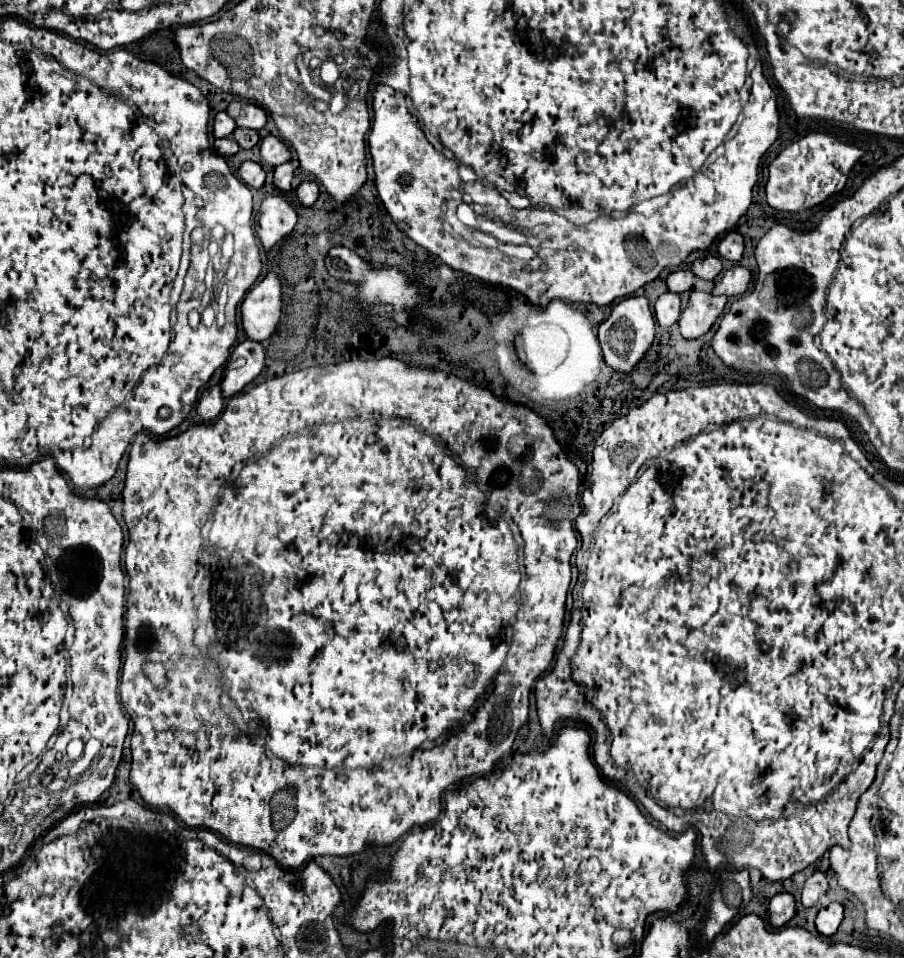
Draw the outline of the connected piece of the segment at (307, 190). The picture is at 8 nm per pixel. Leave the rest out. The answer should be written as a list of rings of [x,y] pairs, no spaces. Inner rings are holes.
[[[302,181],[296,187],[296,197],[304,207],[312,207],[318,199],[318,185],[314,181]]]

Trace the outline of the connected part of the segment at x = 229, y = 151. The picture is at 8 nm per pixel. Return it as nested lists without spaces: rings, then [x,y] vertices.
[[[226,137],[226,139],[216,139],[214,141],[214,151],[222,157],[230,157],[230,155],[236,155],[238,153],[238,143],[232,139],[232,137]]]

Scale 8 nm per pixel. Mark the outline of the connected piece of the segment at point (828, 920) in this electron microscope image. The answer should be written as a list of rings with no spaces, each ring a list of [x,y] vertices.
[[[830,903],[826,909],[820,909],[820,913],[816,915],[816,927],[822,935],[830,937],[838,931],[842,919],[844,919],[844,905],[842,903]]]

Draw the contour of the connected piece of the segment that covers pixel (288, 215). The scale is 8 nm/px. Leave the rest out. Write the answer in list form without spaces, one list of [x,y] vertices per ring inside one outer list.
[[[280,195],[266,197],[260,205],[260,213],[256,219],[256,233],[266,251],[270,251],[280,239],[292,233],[298,215],[294,207]]]

